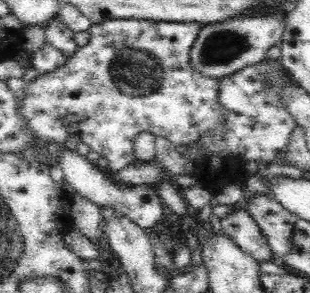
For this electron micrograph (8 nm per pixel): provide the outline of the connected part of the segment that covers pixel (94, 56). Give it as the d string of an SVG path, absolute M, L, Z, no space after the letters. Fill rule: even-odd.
M112 20L104 24L94 24L90 27L89 33L91 39L86 45L77 47L77 50L68 58L64 67L59 67L56 71L41 74L26 85L26 96L21 103L22 114L28 122L28 128L38 136L40 143L47 144L48 142L58 142L64 145L65 139L69 135L78 135L81 141L89 145L92 151L99 153L100 157L105 157L108 160L108 171L110 175L118 173L124 169L132 159L134 159L134 139L143 131L149 131L155 136L162 135L166 137L174 145L186 145L200 141L202 137L214 133L218 127L226 125L226 115L228 111L219 102L219 80L208 75L198 75L194 70L194 66L190 64L190 51L192 45L196 42L202 26L198 24L184 24L184 23L165 23L165 22L150 22L145 20Z

